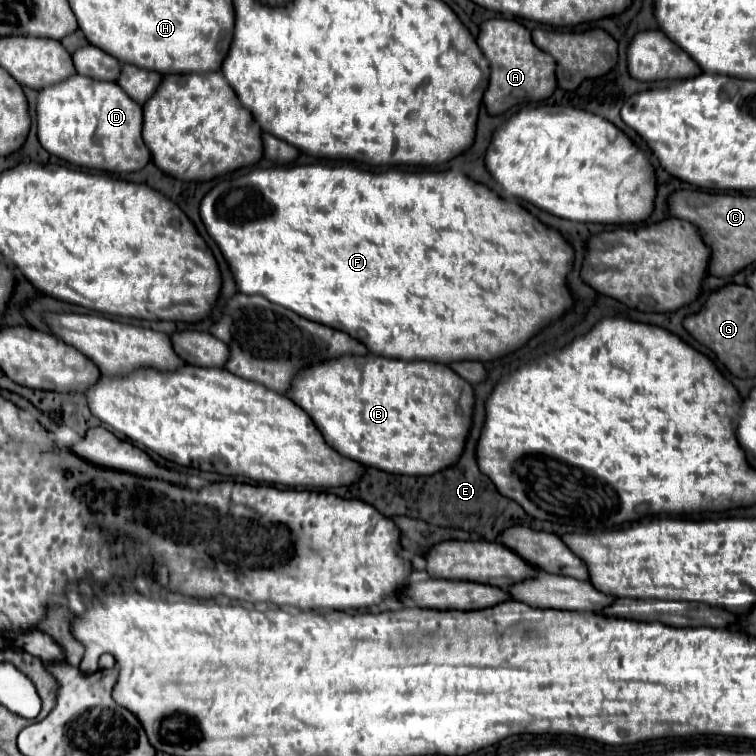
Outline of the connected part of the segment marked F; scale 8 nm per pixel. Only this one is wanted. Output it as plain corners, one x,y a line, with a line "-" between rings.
306,164
306,166
290,166
290,168
254,168
242,176
230,176
230,178
222,178
222,182
218,182
200,202
200,218
206,226
206,232
210,234
210,238
218,244
224,260
228,262
230,270
232,270
232,276
234,276
234,282
238,286
238,290
242,294
260,294
264,298
268,298
270,302
278,304
278,306
286,306
290,310
294,310
296,314
302,314
302,318
310,318
312,322
322,322
326,326
334,326
336,330
342,330
346,334
350,334
352,338
358,338
358,342
362,342
372,354
378,354
378,356
390,356
390,358
400,358
400,360
428,360
428,362
440,362
440,364
450,364
450,362
458,362
458,360
482,360
482,362
488,362
492,358
498,358
510,350
516,350
520,348
530,336
534,336
540,326
548,324
550,320
554,320
556,316
560,316
568,306
572,306
572,300
570,300
570,294
568,294
568,288
566,288
566,274
570,270
570,264
572,264
572,248
570,244
556,232
556,230
550,230
546,228
544,224
540,224
528,210
526,210
526,220
524,220
524,208
510,200
510,206
508,206
508,200
502,200
498,194
490,192
486,186
482,184
476,184
474,180
470,180
468,176
464,176
462,172
454,172
454,170
446,170
446,172
402,172
402,170
384,170
384,172
368,172
368,170
360,170
360,168
354,168
354,166
324,166
324,164

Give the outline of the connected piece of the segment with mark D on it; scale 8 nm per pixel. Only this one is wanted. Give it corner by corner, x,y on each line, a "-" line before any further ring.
74,74
42,88
36,96
36,134
44,150
82,168
134,172
150,160
142,142
142,108
116,82

